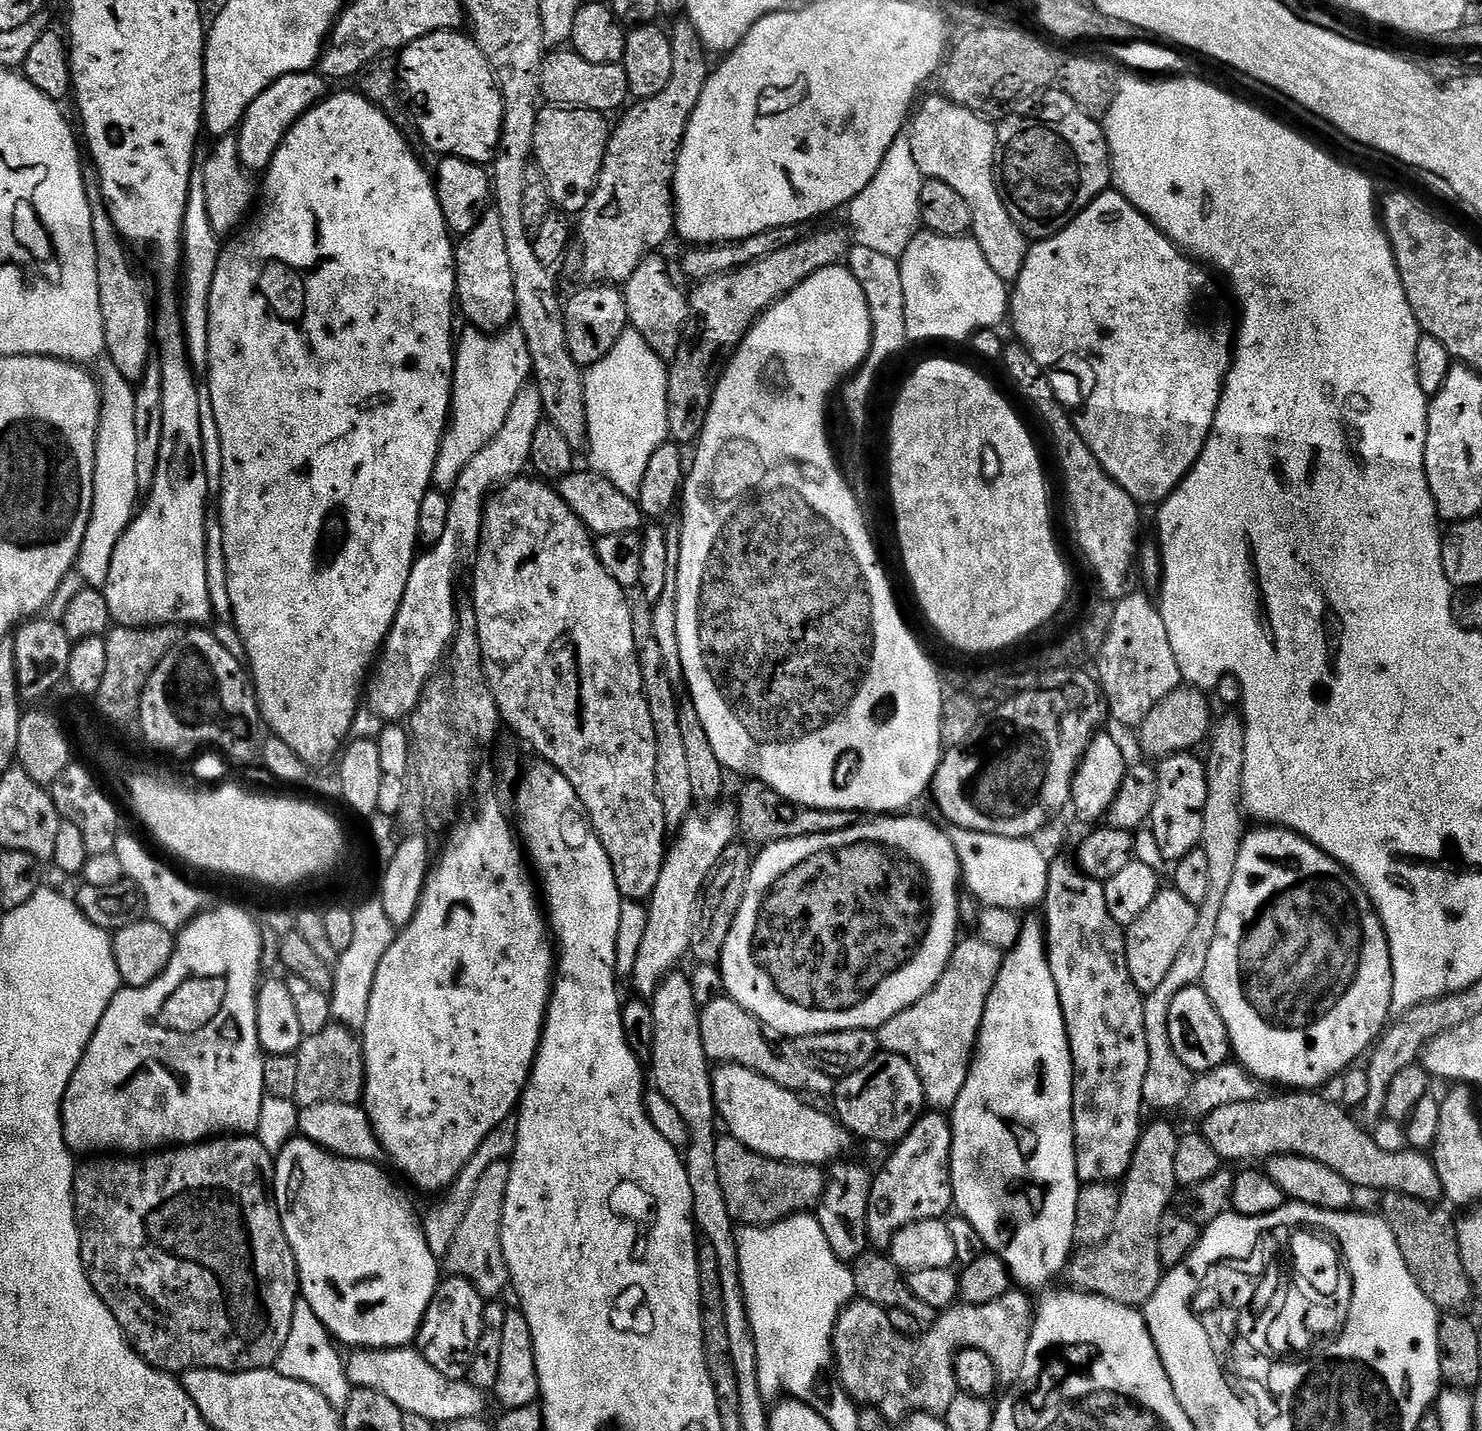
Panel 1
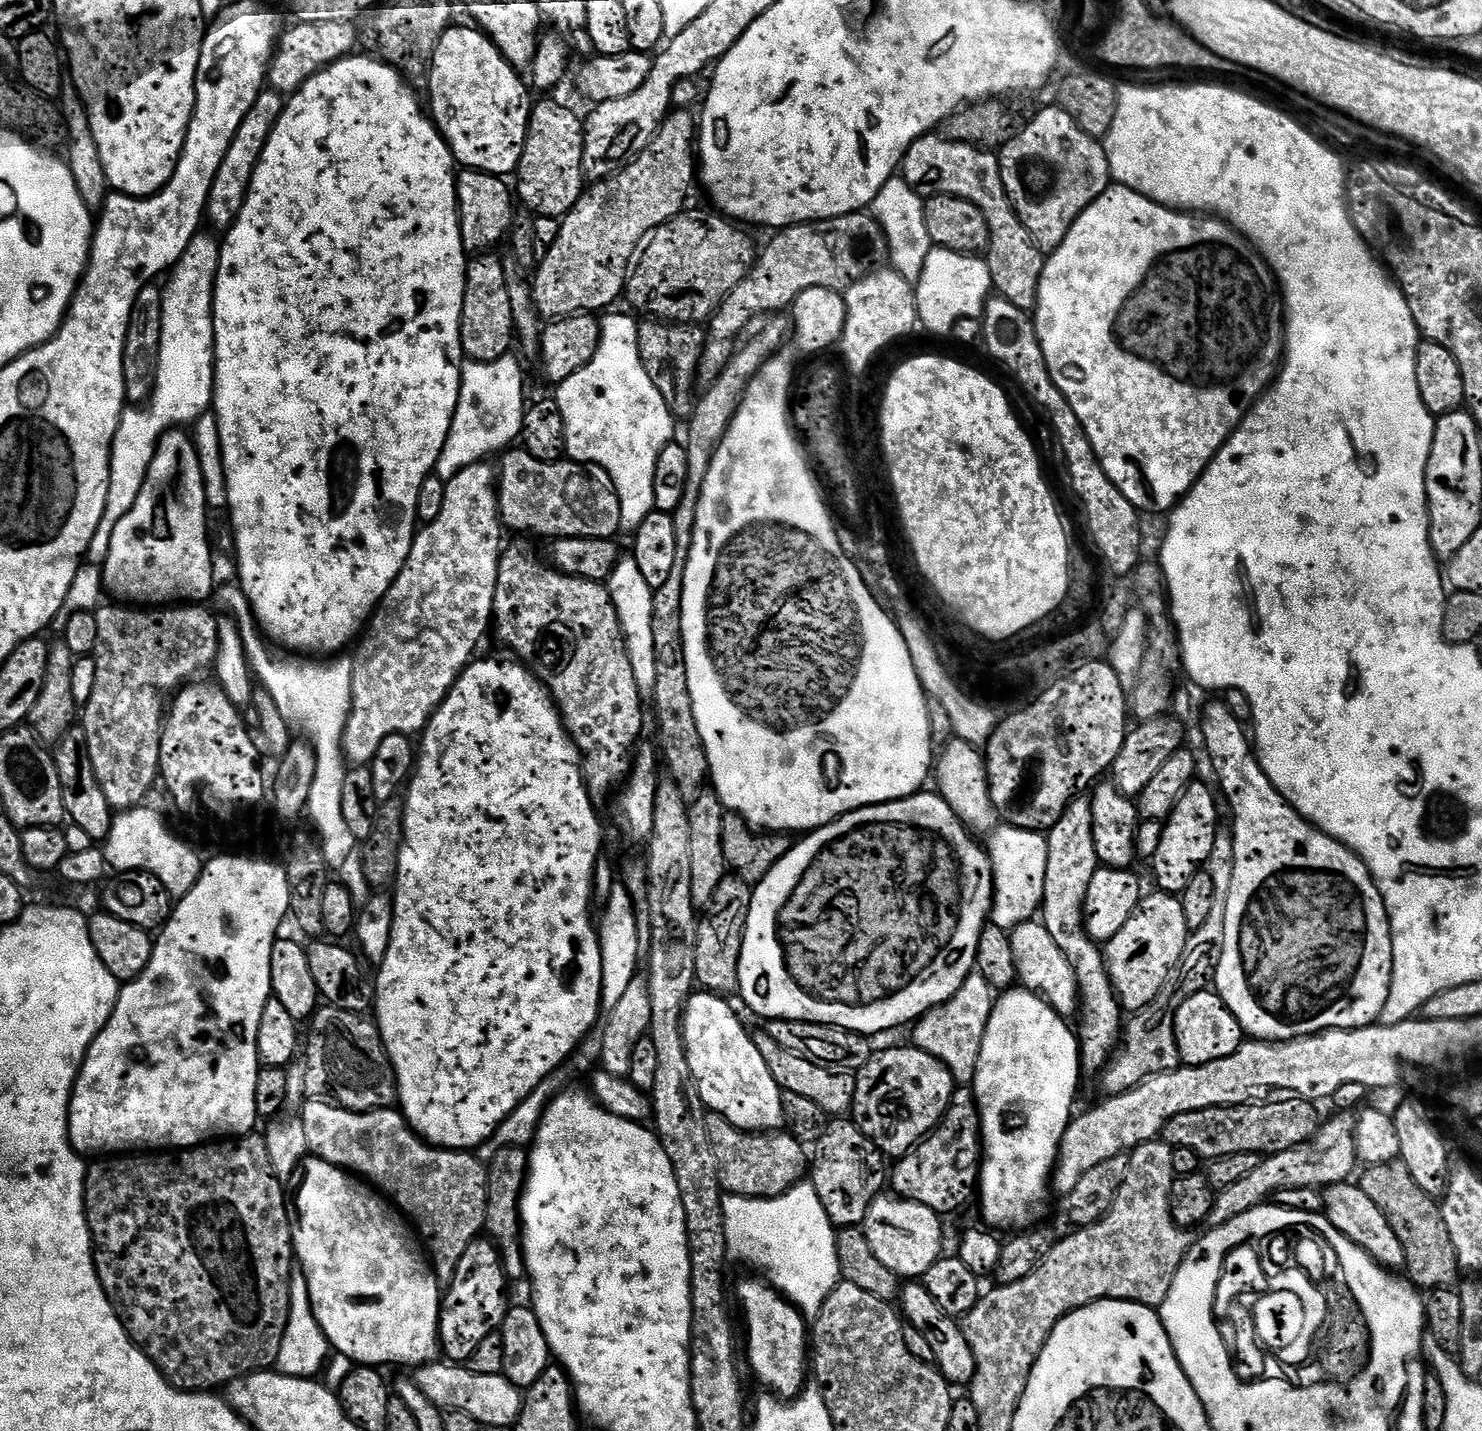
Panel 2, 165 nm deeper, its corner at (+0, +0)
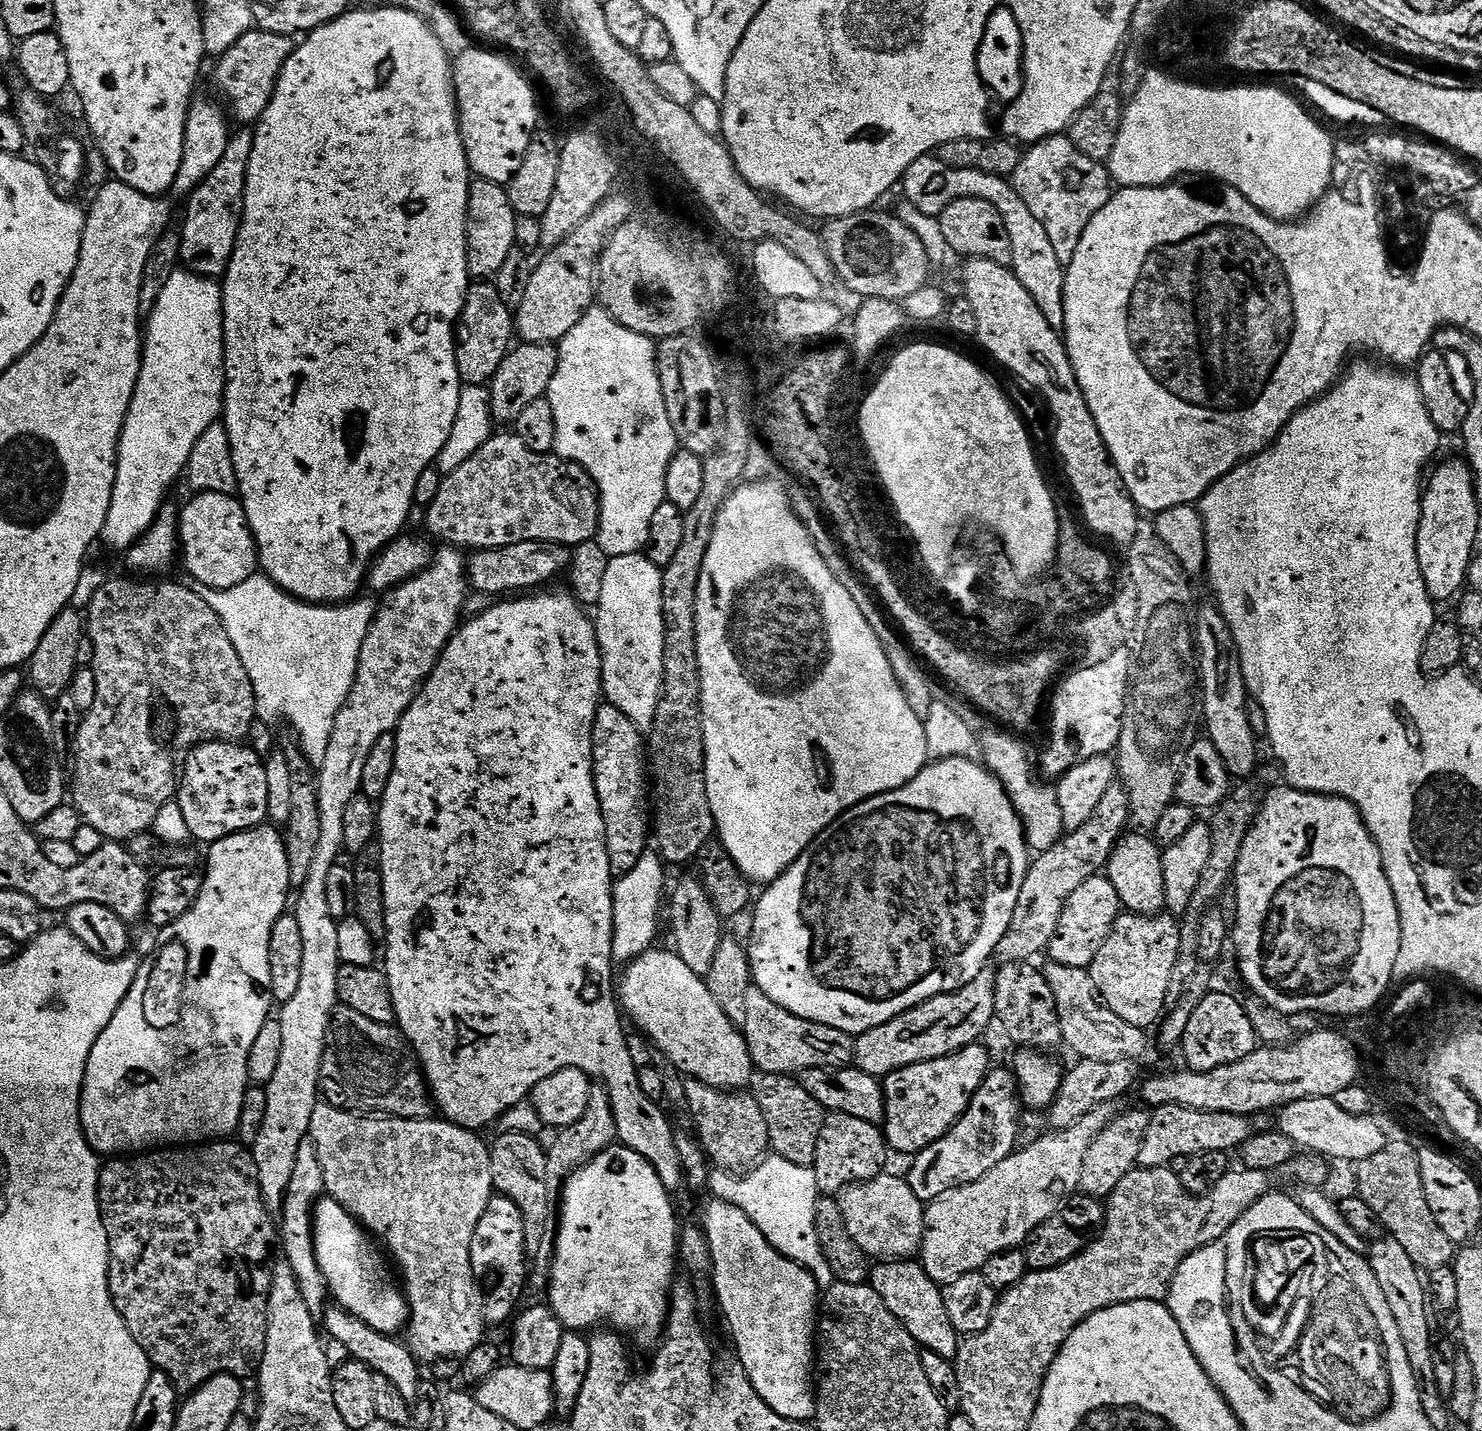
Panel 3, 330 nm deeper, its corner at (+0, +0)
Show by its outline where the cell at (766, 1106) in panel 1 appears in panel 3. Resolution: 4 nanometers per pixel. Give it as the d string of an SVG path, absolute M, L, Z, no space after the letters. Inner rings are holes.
M649 950L643 952L638 959L633 960L631 964L623 969L624 977L619 977L618 980L618 1003L622 1009L623 1015L629 1021L633 1020L646 1035L652 1036L654 1043L660 1047L660 1052L677 1068L680 1072L685 1072L685 1077L701 1080L703 1084L708 1084L711 1088L723 1088L725 1090L744 1090L753 1083L754 1065L750 1058L750 1050L744 1041L744 1033L737 1025L733 1024L732 1020L726 1016L722 1010L722 1006L718 1006L718 1002L714 1002L714 994L710 994L707 983L698 974L694 974L694 970L690 970L690 966L686 966L686 962L682 962L682 958L676 956L675 951L667 950L668 952L656 952L657 950Z

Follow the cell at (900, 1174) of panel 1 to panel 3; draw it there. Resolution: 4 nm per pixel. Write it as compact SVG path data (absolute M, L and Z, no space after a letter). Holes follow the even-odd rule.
M989 1067L982 1086L974 1094L968 1109L961 1114L958 1122L938 1142L915 1153L912 1169L906 1173L910 1190L921 1202L927 1202L946 1194L946 1190L973 1184L982 1178L998 1162L1012 1155L1018 1147L1020 1136L1020 1084L1011 1067Z

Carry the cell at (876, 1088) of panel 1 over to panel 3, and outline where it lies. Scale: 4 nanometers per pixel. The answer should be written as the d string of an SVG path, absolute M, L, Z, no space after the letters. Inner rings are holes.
M977 1042L966 1046L957 1052L951 1052L949 1056L923 1060L917 1064L911 1064L905 1068L894 1070L890 1075L883 1077L884 1085L884 1122L882 1131L889 1149L893 1153L909 1152L915 1154L926 1146L938 1142L958 1122L958 1118L970 1106L978 1086L986 1078L990 1067L988 1052L983 1048L983 1043Z

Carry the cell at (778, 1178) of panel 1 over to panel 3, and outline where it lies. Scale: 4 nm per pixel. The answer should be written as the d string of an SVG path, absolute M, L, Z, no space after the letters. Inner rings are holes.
M691 1078L683 1082L684 1100L688 1103L688 1112L692 1115L693 1122L696 1123L695 1135L709 1161L719 1171L743 1174L755 1168L769 1155L766 1114L762 1114L762 1106L758 1106L755 1095L744 1090L711 1088L701 1080Z

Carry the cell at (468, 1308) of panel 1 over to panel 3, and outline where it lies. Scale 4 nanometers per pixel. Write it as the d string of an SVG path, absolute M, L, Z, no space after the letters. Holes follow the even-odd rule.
M494 1194L490 1198L486 1211L482 1213L482 1218L478 1218L478 1226L474 1229L474 1239L470 1241L470 1262L477 1277L484 1278L491 1272L496 1275L492 1289L487 1289L484 1297L485 1325L504 1323L507 1325L517 1315L521 1307L520 1299L524 1296L524 1287L527 1289L530 1284L530 1257L526 1250L526 1226L522 1223L522 1210L518 1210L518 1206L510 1202L510 1198L499 1194Z

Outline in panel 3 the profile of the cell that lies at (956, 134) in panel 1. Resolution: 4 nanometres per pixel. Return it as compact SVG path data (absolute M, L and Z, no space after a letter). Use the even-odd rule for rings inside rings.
M935 154L918 158L904 172L902 189L903 199L913 204L922 214L939 217L940 212L950 202L958 198L982 198L1002 214L1002 222L1006 222L1006 234L1010 234L1012 247L1011 269L1013 274L1022 282L1022 286L1034 298L1038 310L1042 310L1046 322L1057 330L1064 326L1064 274L1066 266L1058 262L1058 253L1050 238L1046 235L1042 222L1034 218L1034 213L1022 202L1022 198L1005 177L986 174L973 168L955 168L942 162Z

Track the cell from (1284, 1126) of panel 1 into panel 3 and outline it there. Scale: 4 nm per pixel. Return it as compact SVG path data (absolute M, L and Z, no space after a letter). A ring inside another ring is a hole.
M1162 1104L1150 1112L1150 1126L1142 1138L1142 1150L1138 1150L1138 1165L1141 1168L1163 1168L1172 1158L1183 1155L1206 1154L1207 1152L1235 1153L1250 1138L1254 1131L1253 1121L1246 1116L1194 1110L1177 1104Z

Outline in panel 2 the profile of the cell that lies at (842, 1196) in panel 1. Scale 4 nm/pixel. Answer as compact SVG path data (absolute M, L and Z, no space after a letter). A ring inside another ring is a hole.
M851 1122L829 1123L826 1134L815 1144L810 1160L810 1183L822 1202L822 1210L837 1229L863 1225L870 1206L886 1188L886 1157L883 1152Z

